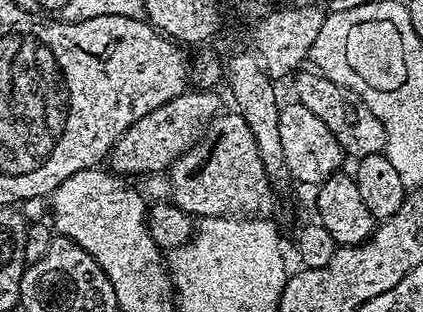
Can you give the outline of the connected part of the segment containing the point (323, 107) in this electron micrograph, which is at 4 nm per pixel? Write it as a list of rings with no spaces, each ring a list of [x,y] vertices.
[[[297,72],[294,77],[294,82],[296,81],[295,100],[299,104],[310,107],[310,111],[314,111],[314,115],[318,115],[318,119],[322,119],[326,127],[330,127],[330,135],[338,139],[341,150],[347,156],[349,153],[353,159],[359,159],[375,153],[384,153],[387,150],[386,127],[376,118],[374,111],[366,107],[366,103],[357,93],[350,91],[350,87],[326,79],[321,73],[304,72]]]

